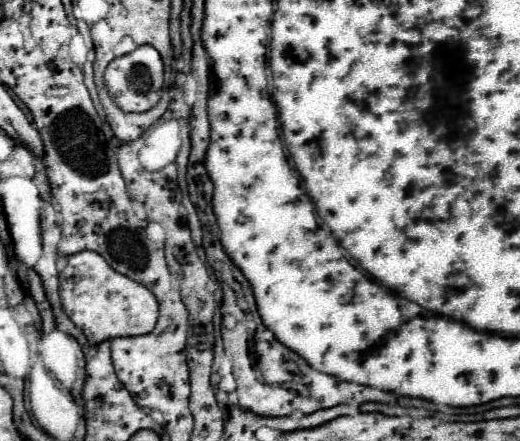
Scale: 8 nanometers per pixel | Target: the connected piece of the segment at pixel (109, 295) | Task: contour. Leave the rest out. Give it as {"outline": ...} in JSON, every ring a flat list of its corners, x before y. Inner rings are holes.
{"outline":[[83,251,67,257,61,273,61,303,71,321,87,335,89,341,105,341,127,335,147,335,153,331,159,305,155,295,141,283,117,273,97,253]]}

